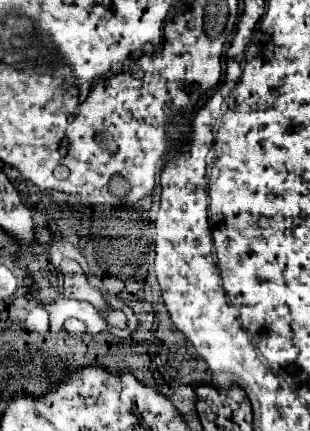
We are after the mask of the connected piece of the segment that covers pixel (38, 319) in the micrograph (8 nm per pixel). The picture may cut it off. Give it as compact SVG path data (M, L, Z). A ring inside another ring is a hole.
M43 307L31 311L26 318L26 328L29 331L43 332L49 328L48 313Z

